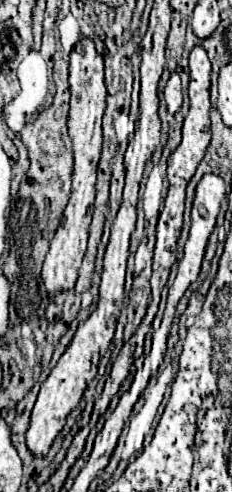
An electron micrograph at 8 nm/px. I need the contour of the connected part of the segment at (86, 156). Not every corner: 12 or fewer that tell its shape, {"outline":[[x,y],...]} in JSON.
{"outline":[[92,38],[70,54],[72,194],[42,266],[46,290],[76,284],[92,220],[106,110]]}

